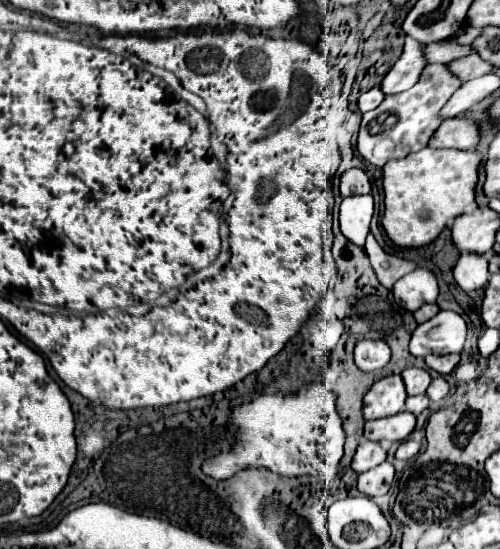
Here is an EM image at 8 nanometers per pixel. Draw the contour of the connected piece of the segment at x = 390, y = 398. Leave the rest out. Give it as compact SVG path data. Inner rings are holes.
M388 375L372 385L364 395L362 415L366 421L390 417L394 413L404 411L406 389L400 375Z

